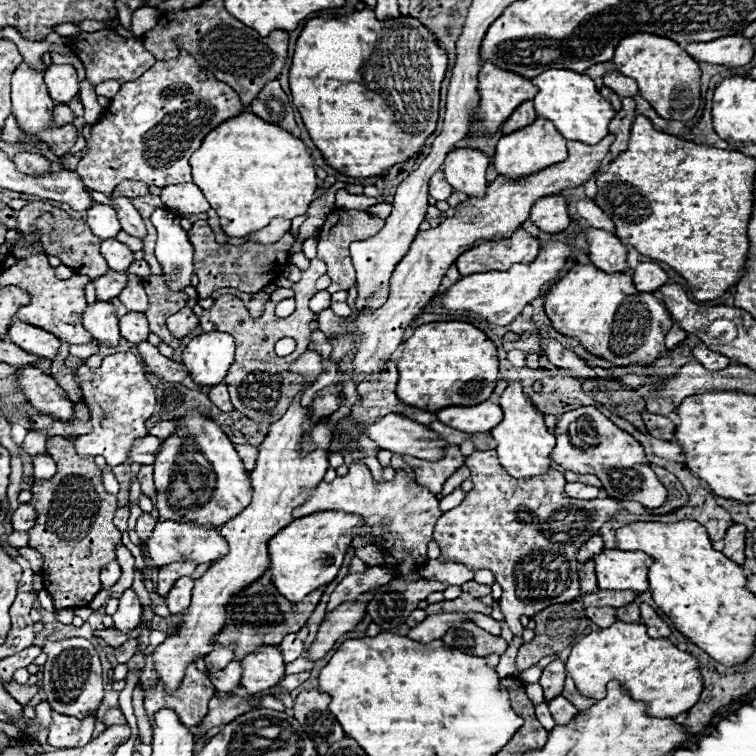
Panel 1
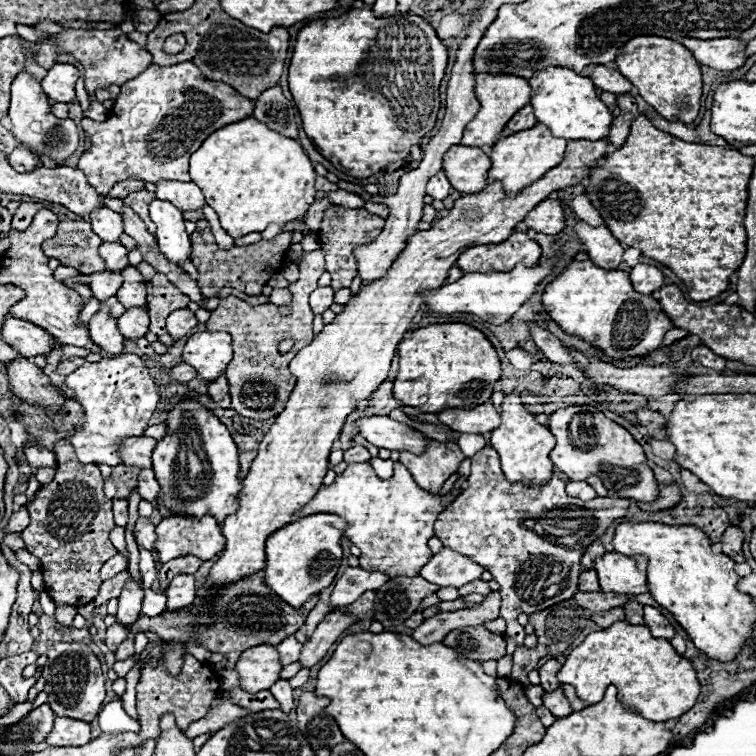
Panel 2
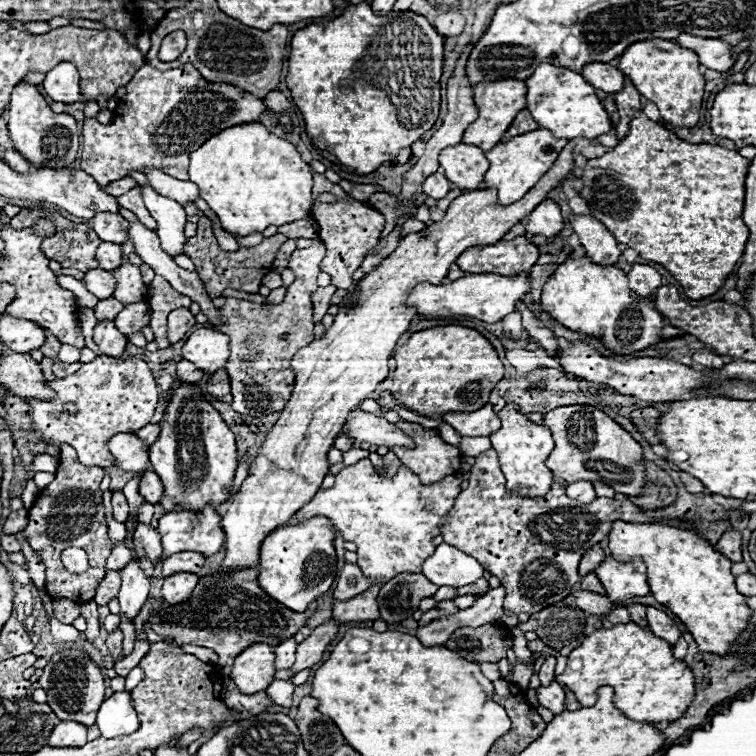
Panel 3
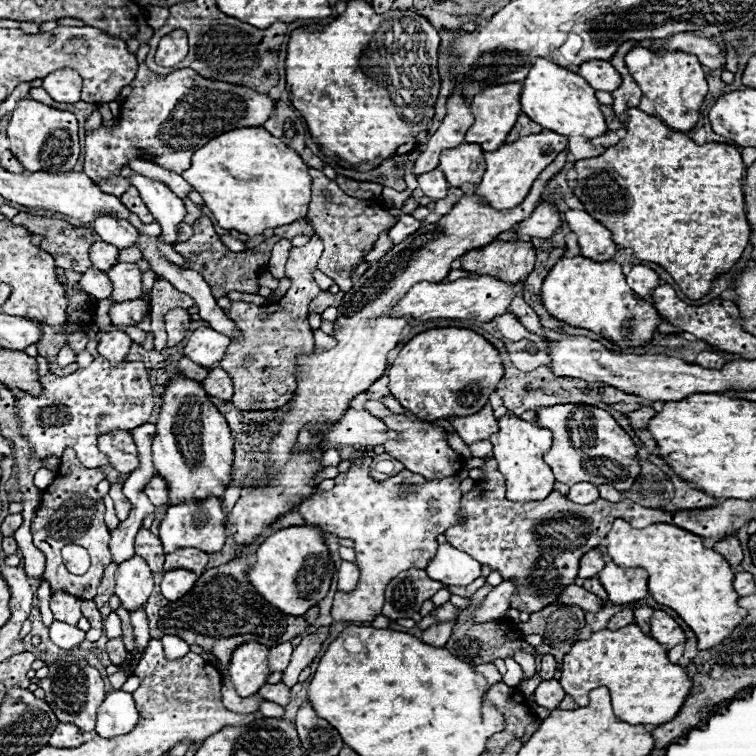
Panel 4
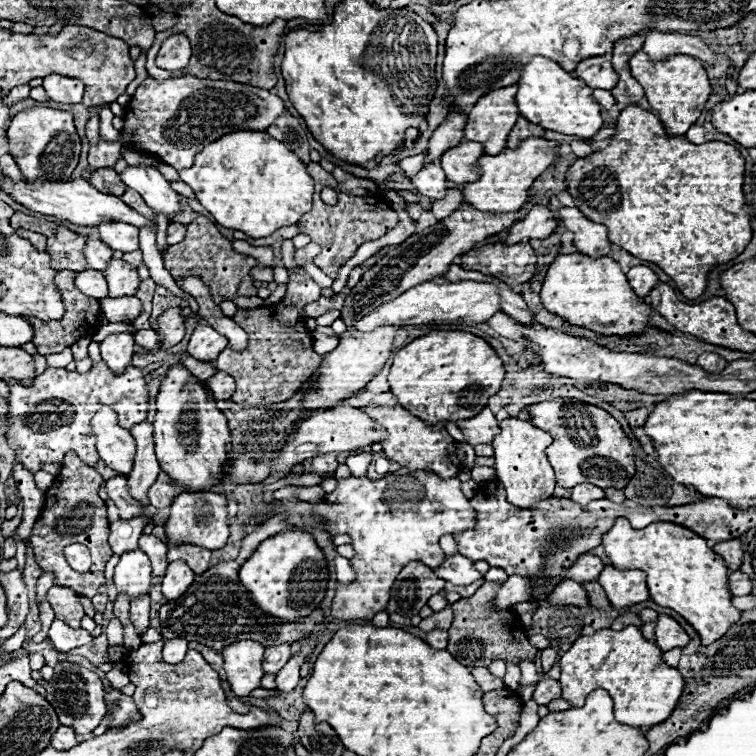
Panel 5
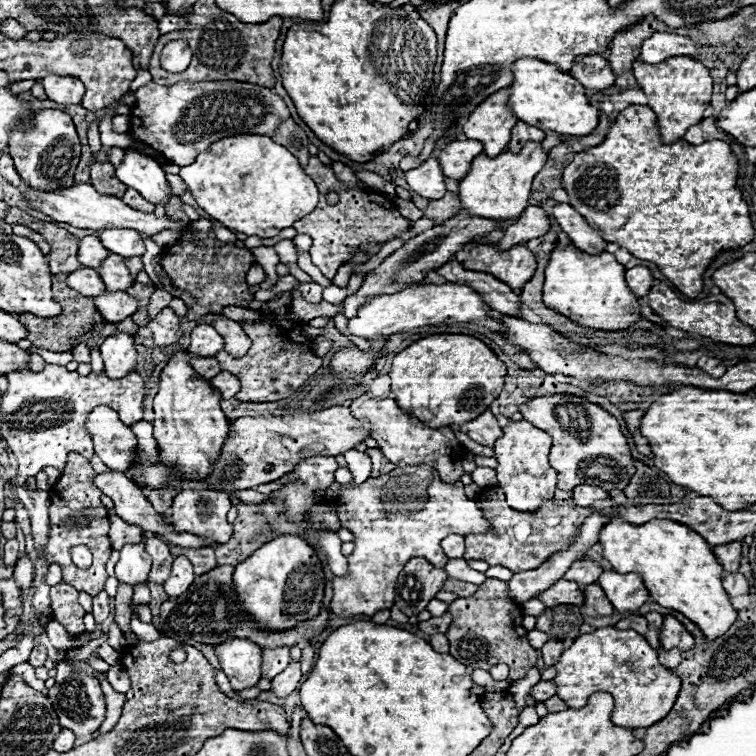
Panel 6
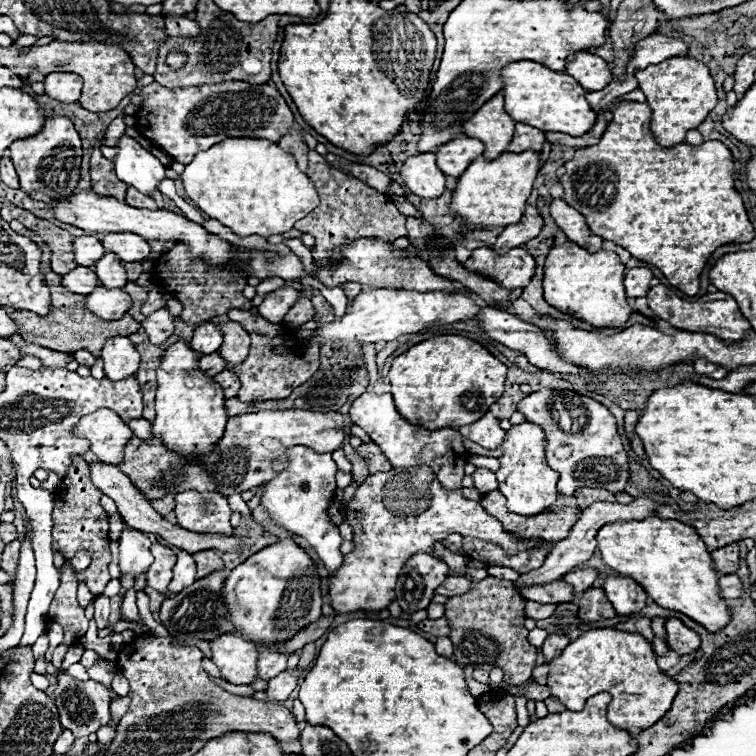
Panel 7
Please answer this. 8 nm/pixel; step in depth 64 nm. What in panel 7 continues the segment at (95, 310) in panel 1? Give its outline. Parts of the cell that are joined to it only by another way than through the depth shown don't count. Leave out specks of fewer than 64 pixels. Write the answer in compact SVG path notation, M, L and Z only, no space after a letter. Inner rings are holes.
M126 336L110 338L110 342L106 342L106 346L102 348L100 358L104 360L106 378L114 382L136 376L140 366L140 354Z

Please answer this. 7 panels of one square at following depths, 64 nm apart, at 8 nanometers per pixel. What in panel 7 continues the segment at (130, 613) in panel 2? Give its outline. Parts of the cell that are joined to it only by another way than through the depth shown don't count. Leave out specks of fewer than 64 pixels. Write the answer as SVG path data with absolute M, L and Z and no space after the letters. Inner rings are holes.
M126 526L120 532L120 572L134 578L144 574L152 562L150 546L152 542L148 540L146 532Z

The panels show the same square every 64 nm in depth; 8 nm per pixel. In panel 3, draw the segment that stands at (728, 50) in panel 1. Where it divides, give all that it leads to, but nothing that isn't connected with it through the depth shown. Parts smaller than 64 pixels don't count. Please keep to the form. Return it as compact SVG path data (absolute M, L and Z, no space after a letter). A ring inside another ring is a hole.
M680 34L676 38L676 44L688 48L688 50L694 50L700 58L700 64L704 64L710 70L726 72L734 64L730 44L726 44L722 40L700 38L700 36L692 36L692 34Z

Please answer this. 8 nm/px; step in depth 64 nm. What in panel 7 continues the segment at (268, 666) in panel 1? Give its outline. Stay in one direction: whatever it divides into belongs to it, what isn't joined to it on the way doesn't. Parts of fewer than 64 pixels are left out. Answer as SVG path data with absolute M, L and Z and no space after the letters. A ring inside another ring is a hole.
M224 634L210 640L210 650L212 662L228 682L250 684L252 680L256 680L258 650L256 646L252 646L252 642L236 634Z

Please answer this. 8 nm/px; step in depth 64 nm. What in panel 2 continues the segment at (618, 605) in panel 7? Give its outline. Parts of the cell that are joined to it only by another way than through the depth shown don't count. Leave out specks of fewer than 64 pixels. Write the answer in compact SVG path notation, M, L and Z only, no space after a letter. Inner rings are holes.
M606 552L602 558L594 562L594 570L598 572L600 588L612 594L638 596L646 594L646 556L622 556L616 552Z

